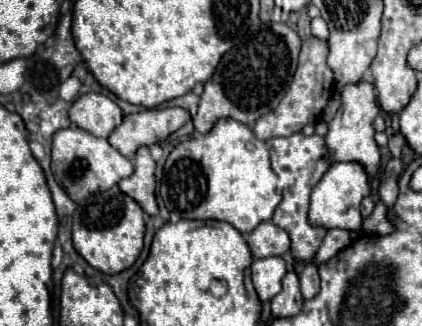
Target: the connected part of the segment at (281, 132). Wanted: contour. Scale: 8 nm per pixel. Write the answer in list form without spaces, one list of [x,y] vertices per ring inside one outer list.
[[[310,36],[310,38],[302,40],[298,68],[294,72],[294,78],[290,82],[288,92],[280,100],[278,108],[274,108],[272,112],[268,112],[268,114],[264,114],[256,120],[254,134],[260,140],[270,140],[270,138],[276,138],[276,136],[290,136],[294,132],[300,132],[306,124],[312,124],[322,116],[322,110],[326,108],[328,98],[334,92],[334,84],[332,84],[334,74],[326,64],[326,56],[328,56],[328,42],[326,40],[320,40],[316,36]]]

